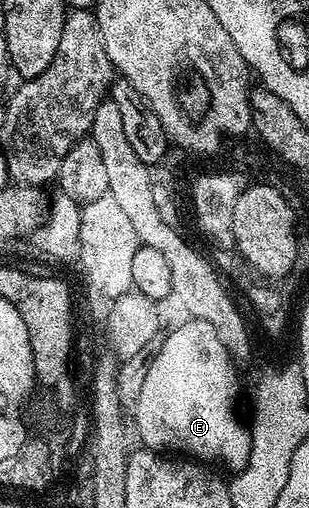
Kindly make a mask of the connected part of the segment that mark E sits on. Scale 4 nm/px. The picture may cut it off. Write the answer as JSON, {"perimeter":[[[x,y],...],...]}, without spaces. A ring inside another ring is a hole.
{"perimeter":[[[186,319],[166,338],[161,338],[162,346],[158,354],[150,361],[146,374],[142,377],[142,386],[138,389],[138,402],[134,405],[134,421],[138,424],[138,437],[147,450],[183,449],[183,454],[203,462],[218,460],[233,471],[240,471],[250,457],[249,428],[226,429],[226,393],[234,389],[235,362],[230,353],[220,343],[219,336],[208,323],[195,319]]]}

